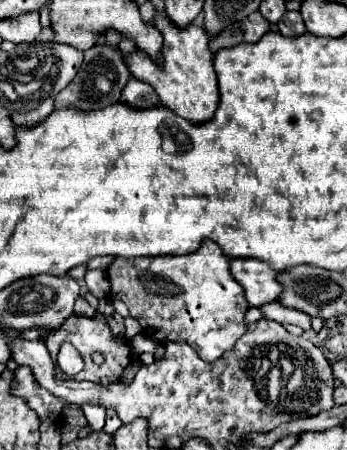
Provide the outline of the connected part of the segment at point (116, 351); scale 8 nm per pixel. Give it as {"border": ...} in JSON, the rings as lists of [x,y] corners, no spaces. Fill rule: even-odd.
{"border":[[[72,316],[70,320],[66,320],[66,326],[62,326],[54,336],[50,336],[46,340],[46,346],[50,350],[50,356],[56,360],[56,354],[58,354],[58,348],[62,342],[70,342],[78,348],[78,352],[82,354],[84,358],[84,370],[76,376],[66,376],[58,366],[56,366],[56,376],[58,378],[72,378],[72,380],[88,380],[88,382],[94,382],[94,384],[102,384],[102,386],[108,386],[108,384],[114,384],[120,380],[122,372],[126,370],[126,366],[130,364],[130,358],[132,358],[132,348],[130,344],[122,338],[122,336],[114,336],[106,324],[106,320],[102,318],[82,318],[82,316]],[[92,352],[100,352],[104,356],[104,364],[96,366],[92,362]]]}

